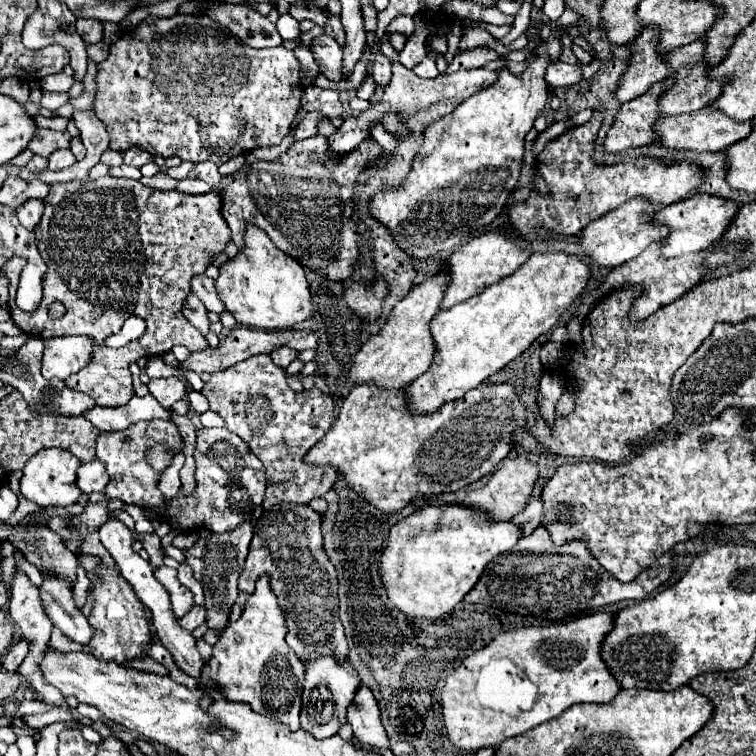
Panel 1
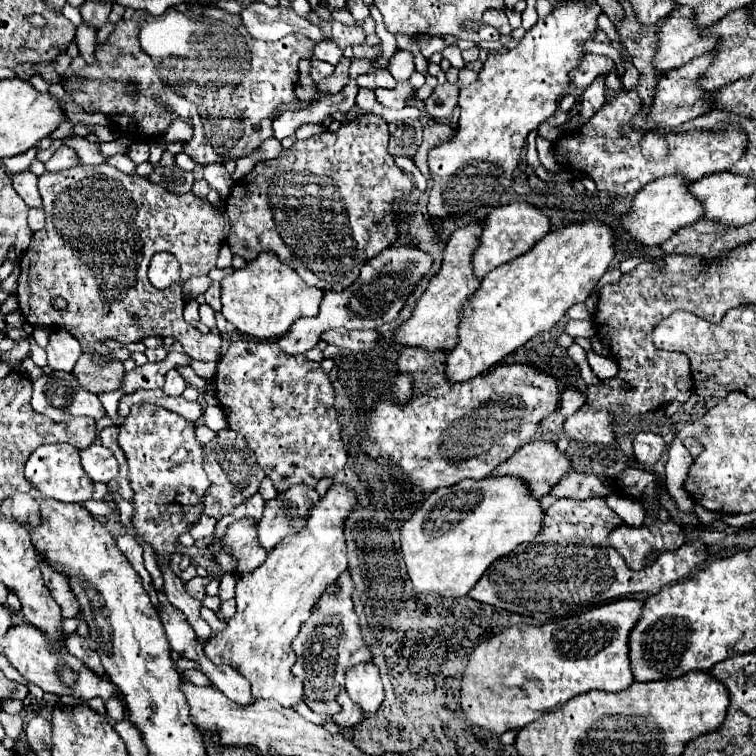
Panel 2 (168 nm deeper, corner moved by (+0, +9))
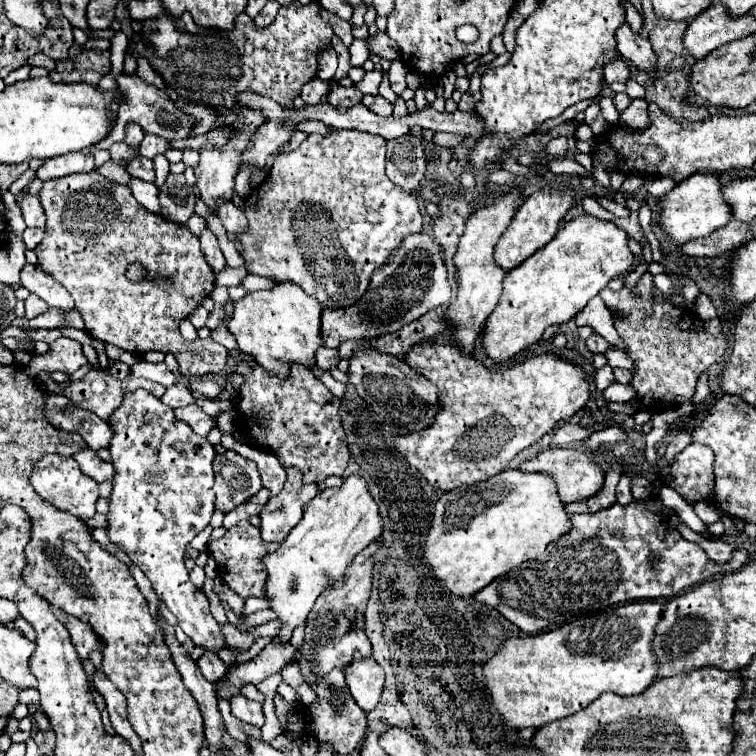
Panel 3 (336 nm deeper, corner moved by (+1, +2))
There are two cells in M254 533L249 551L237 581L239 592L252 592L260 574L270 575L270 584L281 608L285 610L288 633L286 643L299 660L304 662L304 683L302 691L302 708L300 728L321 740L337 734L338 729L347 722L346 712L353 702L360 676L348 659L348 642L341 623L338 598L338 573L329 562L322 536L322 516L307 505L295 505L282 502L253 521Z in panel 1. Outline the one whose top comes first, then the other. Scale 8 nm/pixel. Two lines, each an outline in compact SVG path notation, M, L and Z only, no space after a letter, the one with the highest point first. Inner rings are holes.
M282 502L253 521L254 533L237 581L239 592L252 592L260 574L270 575L270 584L285 610L286 643L299 660L333 655L342 662L348 658L348 642L341 623L338 573L329 562L322 536L322 516L307 505Z
M327 655L304 662L304 677L300 728L317 740L336 735L338 729L347 722L347 708L361 684L357 670L348 658L338 662L333 655Z

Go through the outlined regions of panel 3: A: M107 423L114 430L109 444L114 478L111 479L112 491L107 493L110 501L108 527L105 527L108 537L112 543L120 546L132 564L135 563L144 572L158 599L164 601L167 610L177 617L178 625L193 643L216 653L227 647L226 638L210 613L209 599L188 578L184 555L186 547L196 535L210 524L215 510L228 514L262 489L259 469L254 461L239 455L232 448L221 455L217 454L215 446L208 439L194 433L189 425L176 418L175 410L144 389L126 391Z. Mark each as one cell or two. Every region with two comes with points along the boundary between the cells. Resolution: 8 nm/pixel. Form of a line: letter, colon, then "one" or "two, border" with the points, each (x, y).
A: two, border (217, 454), (212, 462), (212, 470), (214, 472), (212, 491), (215, 509)

